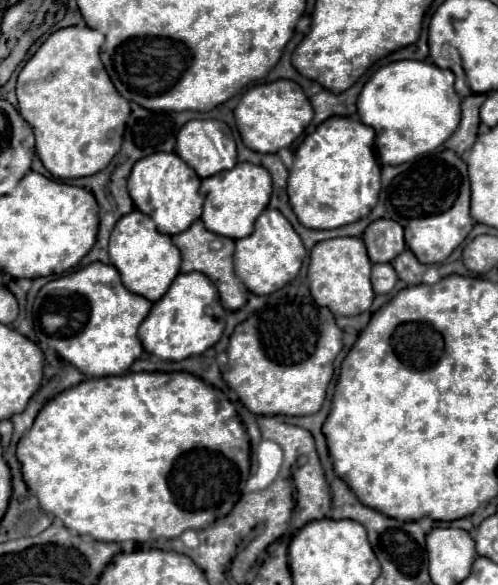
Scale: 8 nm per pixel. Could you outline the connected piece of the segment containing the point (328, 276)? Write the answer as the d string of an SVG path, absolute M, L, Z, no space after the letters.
M337 237L319 241L309 255L309 289L321 307L329 307L333 315L359 315L373 303L371 289L371 259L360 237Z

